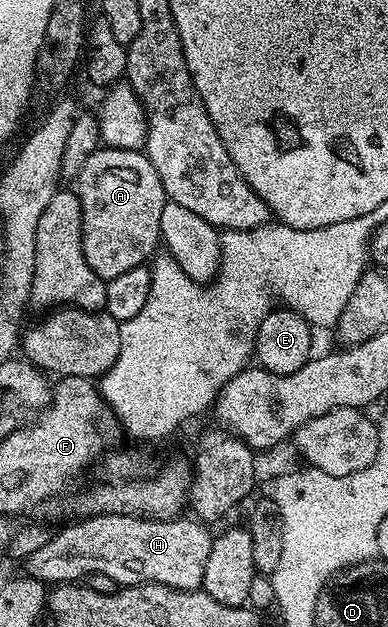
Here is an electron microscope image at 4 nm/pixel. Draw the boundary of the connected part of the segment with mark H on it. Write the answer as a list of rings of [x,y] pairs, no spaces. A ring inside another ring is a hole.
[[[97,513],[88,515],[83,518],[85,521],[76,521],[73,525],[68,525],[65,529],[60,529],[49,536],[46,543],[42,543],[42,547],[38,547],[38,551],[34,551],[34,555],[26,558],[27,576],[34,578],[36,581],[43,581],[49,586],[55,587],[61,583],[76,583],[86,578],[92,572],[95,574],[106,575],[116,581],[117,586],[141,585],[144,581],[150,583],[162,583],[166,587],[174,587],[175,589],[199,589],[203,586],[204,576],[206,575],[206,559],[210,559],[210,547],[212,546],[213,534],[208,533],[209,526],[201,523],[199,520],[184,521],[185,519],[177,519],[174,521],[149,521],[143,517],[128,517],[124,513]]]

